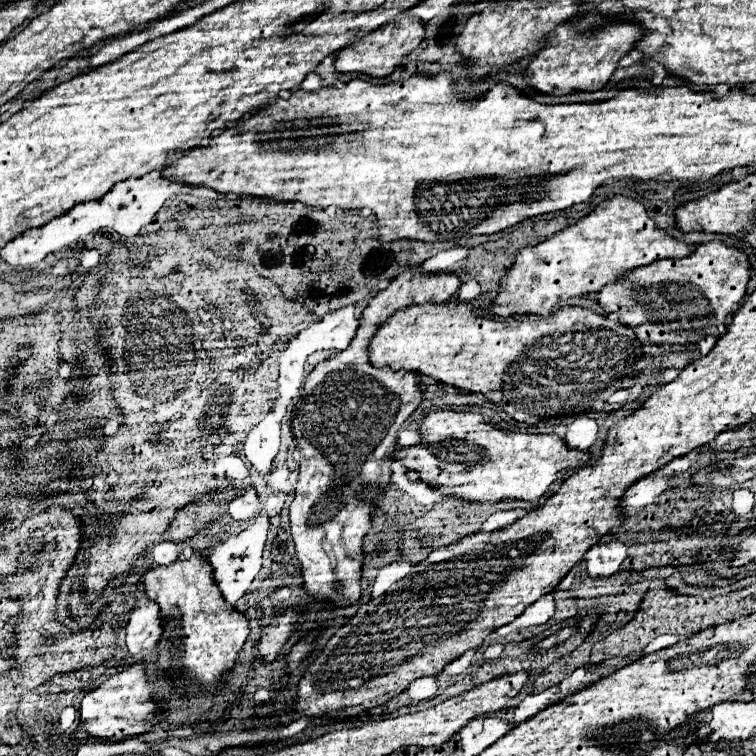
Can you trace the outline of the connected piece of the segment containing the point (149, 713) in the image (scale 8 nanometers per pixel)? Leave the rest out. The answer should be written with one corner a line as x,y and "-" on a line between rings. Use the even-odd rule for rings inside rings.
140,662
130,668
110,676
102,686
88,692
80,704
80,726
74,732
76,738
108,738
112,742
124,740
126,736
142,734
158,722
158,706
150,698
150,688
146,684
144,666

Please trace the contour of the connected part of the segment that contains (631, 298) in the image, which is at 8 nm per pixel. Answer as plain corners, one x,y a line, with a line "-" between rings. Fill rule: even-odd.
724,242
698,244
692,256
668,258
652,262
644,268
632,270
616,284
608,284
596,294
606,314
618,314
618,320
626,326
638,326
644,322
666,322
678,318
696,316
696,342
708,334
718,336
718,324
726,322
730,314
740,308
750,280
750,262
746,252

